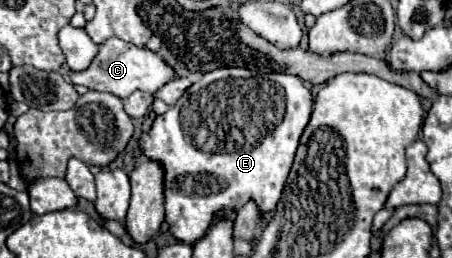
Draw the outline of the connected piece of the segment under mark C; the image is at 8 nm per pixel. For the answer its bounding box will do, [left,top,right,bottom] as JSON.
[70,38,174,100]

